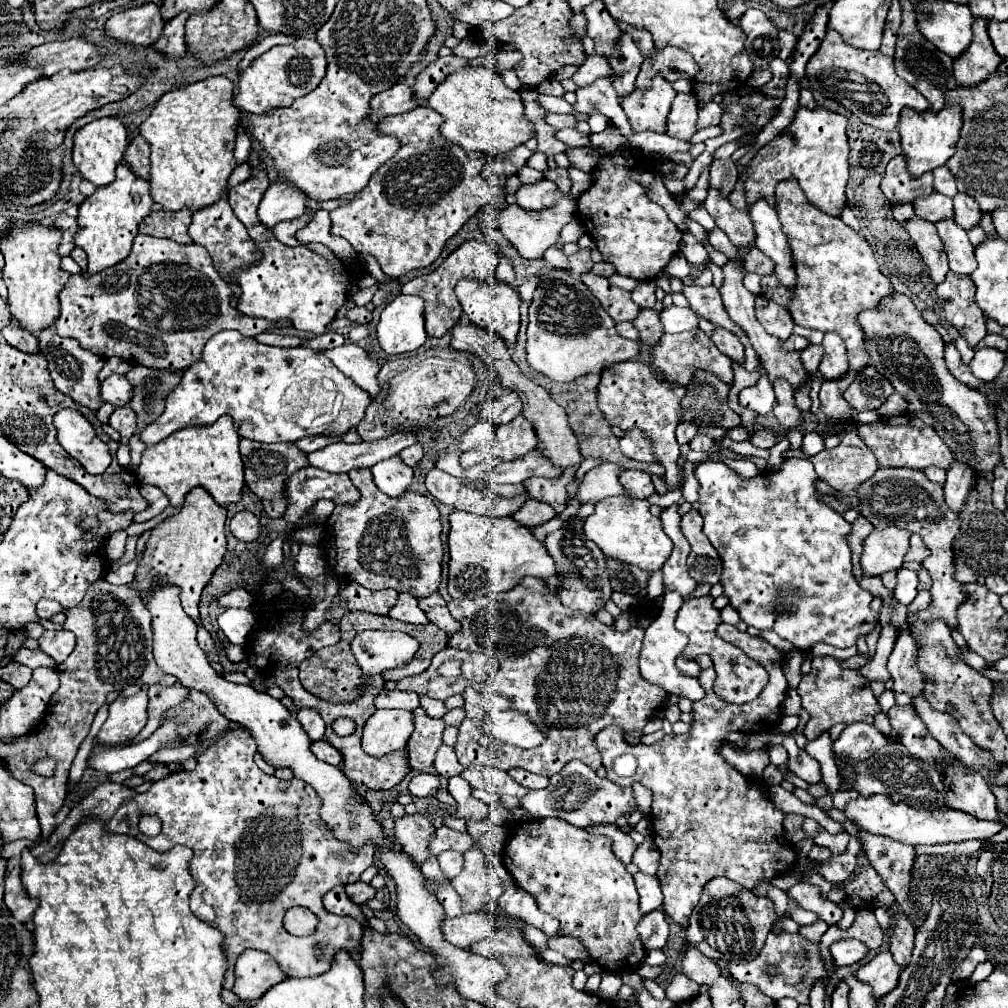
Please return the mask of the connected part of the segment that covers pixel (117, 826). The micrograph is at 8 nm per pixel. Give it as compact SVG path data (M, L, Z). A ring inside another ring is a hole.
M246 728L228 730L222 738L198 754L196 770L180 770L164 780L154 782L150 790L140 794L136 800L124 802L108 822L110 832L134 836L158 852L166 852L176 844L184 844L194 850L194 858L190 860L190 874L196 882L192 894L192 912L196 918L216 926L224 934L224 954L228 960L224 988L228 990L234 984L234 962L246 948L268 952L280 964L282 972L296 978L326 972L336 950L340 948L348 952L358 948L362 940L362 926L350 916L330 914L322 906L322 896L338 884L360 880L360 874L372 864L376 852L374 844L352 848L350 844L336 840L336 836L332 836L332 828L320 820L320 796L316 796L316 790L308 788L308 784L304 784L300 778L280 780L262 772L254 764L256 750L256 740L252 740L252 734ZM140 814L158 816L162 820L162 832L154 838L144 836L138 830ZM292 906L312 908L312 912L318 916L320 924L312 936L296 938L286 932L282 920L286 910Z

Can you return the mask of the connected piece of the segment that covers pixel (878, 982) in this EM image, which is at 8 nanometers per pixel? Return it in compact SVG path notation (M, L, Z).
M888 950L878 952L870 962L862 964L856 972L858 980L872 984L874 996L882 998L884 994L892 992L900 978L900 966L894 962L892 954Z

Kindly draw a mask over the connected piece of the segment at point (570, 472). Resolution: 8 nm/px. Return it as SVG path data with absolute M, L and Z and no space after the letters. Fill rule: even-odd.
M571 466L558 478L532 476L528 480L524 480L524 486L532 498L548 502L548 504L558 504L558 506L554 506L554 510L562 512L566 508L566 502L568 502L566 484L573 481L578 468L579 466Z

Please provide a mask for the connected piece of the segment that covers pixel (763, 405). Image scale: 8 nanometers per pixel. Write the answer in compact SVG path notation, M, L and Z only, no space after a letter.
M760 370L760 380L752 388L744 388L738 398L742 406L756 410L758 414L768 414L776 406L776 396L764 370Z

